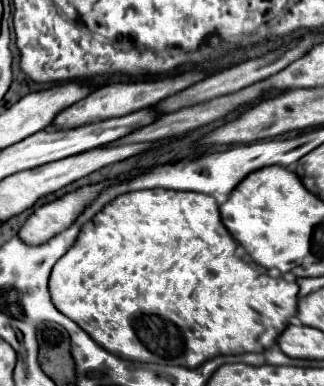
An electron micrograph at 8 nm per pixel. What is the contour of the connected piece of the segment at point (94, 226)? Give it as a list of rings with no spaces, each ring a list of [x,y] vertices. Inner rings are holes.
[[[140,190],[140,192],[128,192],[112,200],[108,206],[104,206],[102,212],[98,212],[84,228],[80,230],[80,240],[74,242],[74,246],[56,262],[52,276],[50,276],[50,294],[56,308],[66,314],[70,320],[74,320],[84,332],[92,336],[94,342],[98,342],[108,352],[138,360],[138,362],[156,362],[156,364],[174,364],[184,368],[196,368],[202,362],[220,356],[220,354],[238,354],[240,352],[260,352],[270,348],[280,332],[284,332],[288,318],[296,314],[296,302],[298,302],[298,284],[286,282],[284,278],[272,278],[268,274],[258,274],[254,268],[250,268],[246,262],[242,262],[236,256],[236,242],[222,224],[218,202],[214,196],[198,194],[198,192],[178,192],[178,190]]]

